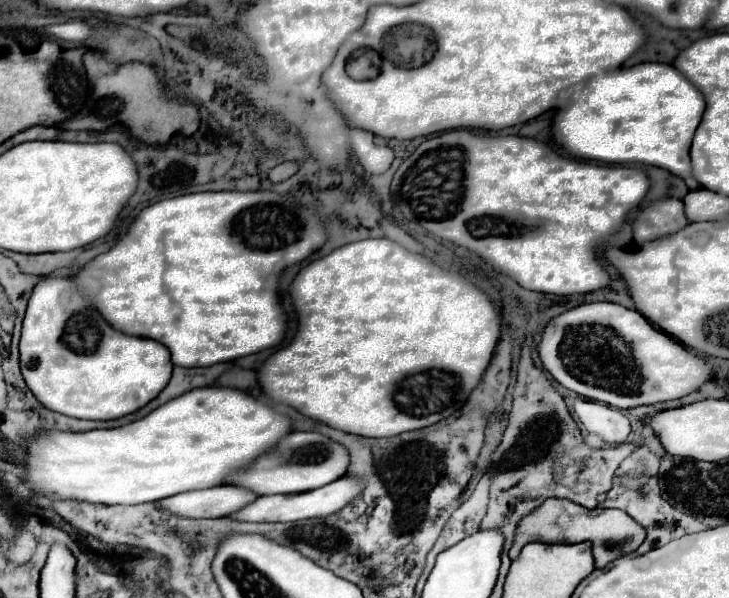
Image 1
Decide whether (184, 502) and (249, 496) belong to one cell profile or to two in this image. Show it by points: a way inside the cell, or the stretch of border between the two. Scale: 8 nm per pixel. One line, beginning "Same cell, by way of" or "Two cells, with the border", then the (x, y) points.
Same cell, by way of (217, 496)

